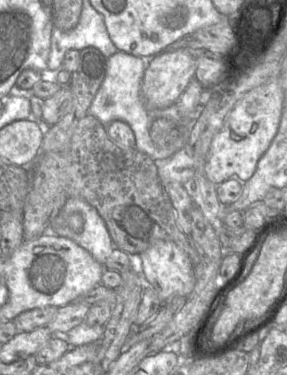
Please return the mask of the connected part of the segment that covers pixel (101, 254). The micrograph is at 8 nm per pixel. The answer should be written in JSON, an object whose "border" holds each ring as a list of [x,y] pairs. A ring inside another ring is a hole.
{"border":[[[74,197],[67,200],[59,214],[64,214],[66,217],[73,213],[80,213],[83,216],[83,230],[76,233],[68,227],[59,227],[55,229],[54,234],[74,241],[104,266],[115,249],[105,221],[92,205]]]}

